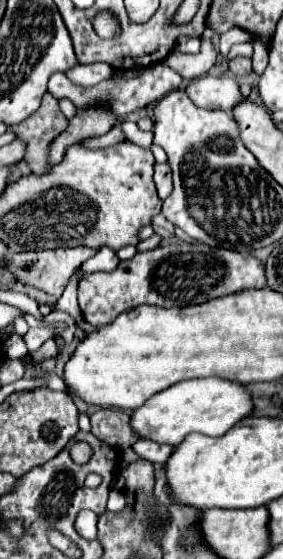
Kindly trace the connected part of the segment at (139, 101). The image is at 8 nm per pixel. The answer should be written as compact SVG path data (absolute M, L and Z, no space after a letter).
M156 63L152 67L146 67L138 77L132 77L132 79L106 79L94 87L80 87L80 85L74 85L70 79L66 79L64 73L54 73L48 81L48 91L52 95L58 97L68 97L72 99L72 103L76 107L86 107L86 105L94 105L94 103L106 103L116 115L120 115L120 119L128 119L130 113L138 111L138 109L144 109L148 105L152 105L154 101L160 101L164 95L168 95L170 91L176 91L182 83L182 77L172 71L166 63Z

